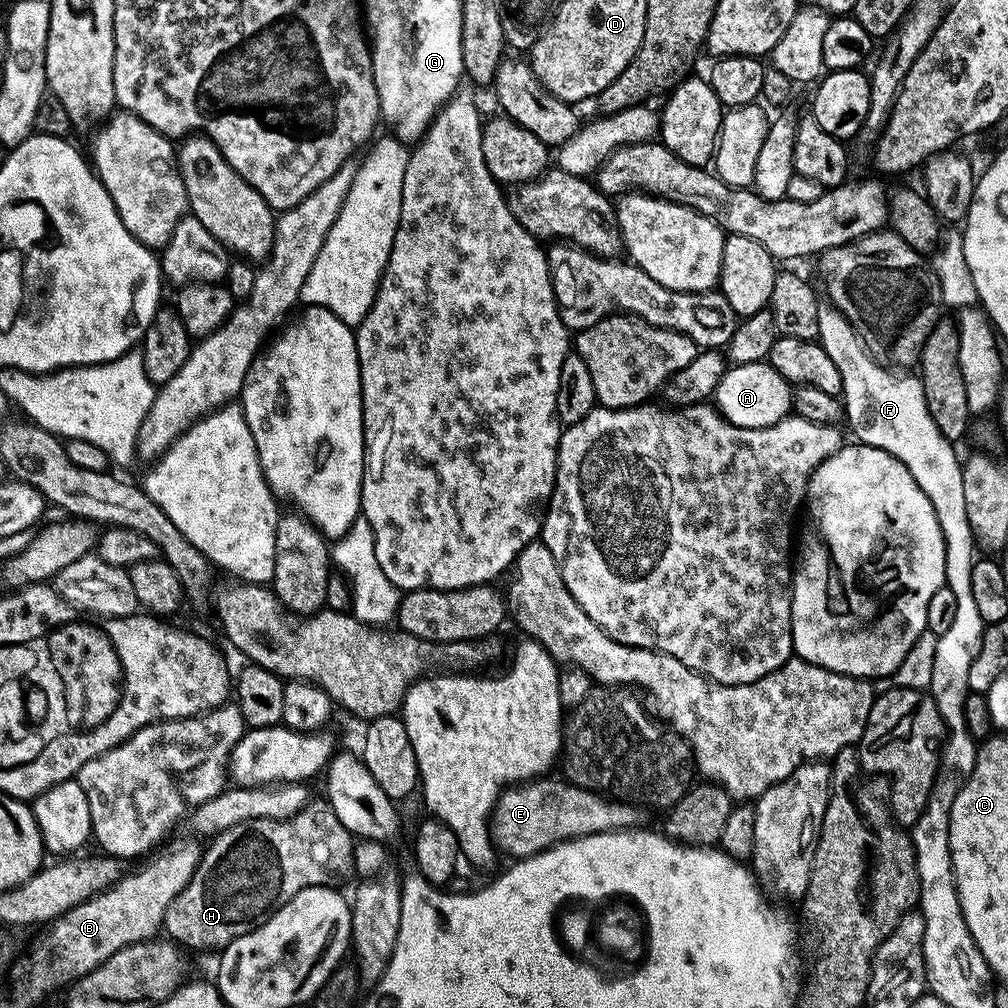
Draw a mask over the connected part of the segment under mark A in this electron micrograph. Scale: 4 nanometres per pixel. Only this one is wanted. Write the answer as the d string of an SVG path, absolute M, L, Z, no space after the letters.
M765 361L732 364L717 384L714 407L724 419L739 428L765 428L774 426L793 411L794 388L774 366Z

